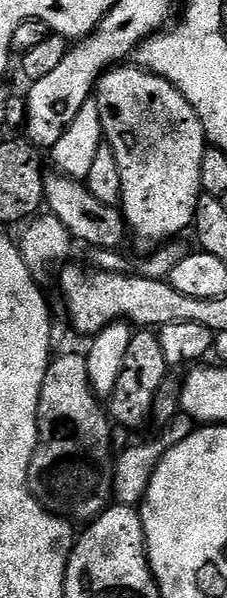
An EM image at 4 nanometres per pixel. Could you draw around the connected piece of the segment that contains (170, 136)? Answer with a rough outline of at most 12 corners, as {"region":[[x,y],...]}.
{"region":[[135,64],[94,101],[127,229],[164,244],[195,220],[198,112]]}

